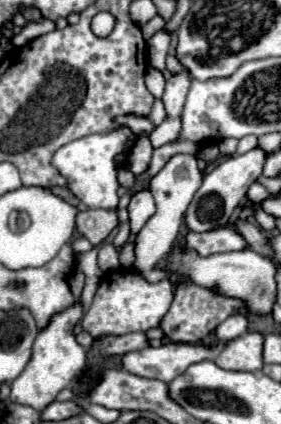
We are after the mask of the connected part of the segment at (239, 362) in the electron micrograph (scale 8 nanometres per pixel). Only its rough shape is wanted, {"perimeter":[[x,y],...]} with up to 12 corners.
{"perimeter":[[259,332],[225,344],[215,364],[225,370],[263,368]]}

